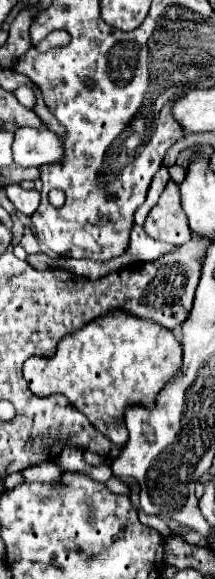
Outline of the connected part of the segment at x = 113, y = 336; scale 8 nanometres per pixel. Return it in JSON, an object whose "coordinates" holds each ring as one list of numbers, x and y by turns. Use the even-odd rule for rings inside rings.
{"coordinates":[[108,312,100,320,92,320,86,328,70,332,60,340,54,358,36,360,28,358,24,362,24,380,36,396,48,394,64,394,88,420,90,424,110,438,114,444,124,446,128,440,128,430,124,426,124,408,128,404,152,406,156,394,166,386,166,382,180,370,182,366,182,344,178,342,174,332,152,322,152,320,136,320,136,316,128,316,126,312]]}

